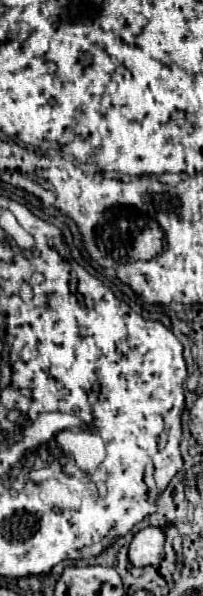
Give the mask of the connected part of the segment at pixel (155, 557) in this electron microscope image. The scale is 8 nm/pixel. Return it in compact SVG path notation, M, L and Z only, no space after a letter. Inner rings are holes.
M148 526L138 534L134 534L128 558L134 566L150 566L160 560L162 548L164 548L164 532L160 528Z

